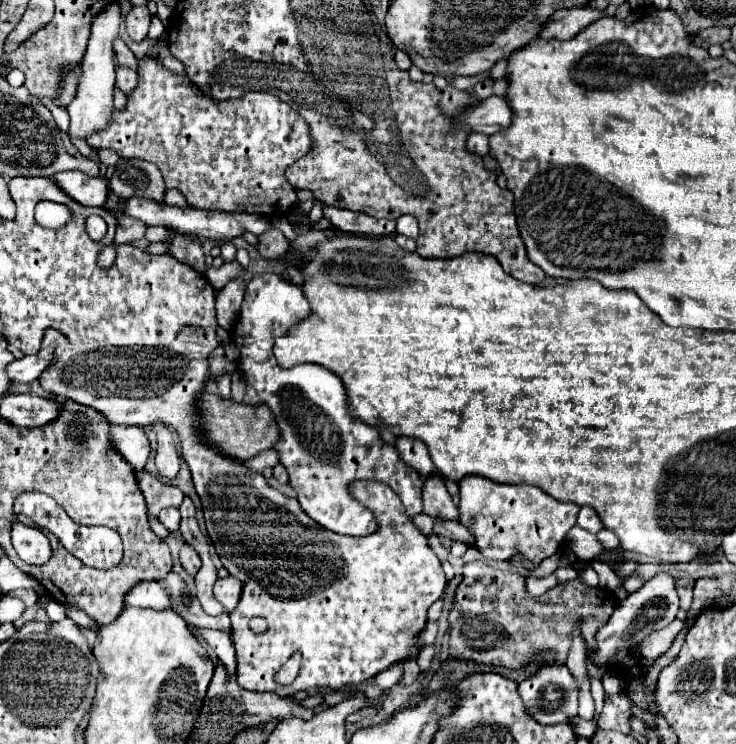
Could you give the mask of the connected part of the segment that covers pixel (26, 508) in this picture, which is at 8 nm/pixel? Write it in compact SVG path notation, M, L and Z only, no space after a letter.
M25 492L15 499L13 512L16 515L29 516L39 528L53 532L61 544L73 554L77 556L83 564L87 566L95 566L95 568L111 568L115 564L119 564L121 556L123 556L123 544L121 538L111 530L111 528L103 528L103 526L79 526L75 524L63 508L59 508L59 504L55 504L55 500L51 500L51 496L40 492Z

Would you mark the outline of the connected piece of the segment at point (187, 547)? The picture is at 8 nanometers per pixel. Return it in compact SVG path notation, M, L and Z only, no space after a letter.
M183 544L183 548L181 548L181 564L183 564L183 568L191 574L191 576L195 576L197 572L199 572L199 568L201 568L201 558L199 558L199 554L193 550L193 546L191 544Z

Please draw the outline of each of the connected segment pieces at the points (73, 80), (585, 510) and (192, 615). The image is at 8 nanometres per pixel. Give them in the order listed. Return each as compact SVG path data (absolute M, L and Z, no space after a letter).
M75 70L75 72L69 72L69 74L65 76L63 92L61 92L61 98L57 100L57 104L59 104L59 106L69 106L71 98L75 96L75 90L77 90L77 76L79 76L79 72L77 72L77 70Z
M583 506L583 508L579 510L577 524L579 524L581 528L585 528L587 532L591 532L591 534L597 534L597 532L603 528L603 524L601 524L601 520L597 518L595 510L589 508L589 506Z
M169 572L163 580L157 580L161 584L161 588L167 592L169 600L171 600L171 608L181 614L187 622L191 622L197 628L215 628L215 630L223 630L227 632L231 628L231 620L229 614L221 614L221 616L207 616L197 600L195 594L191 594L187 582L177 574L177 572Z

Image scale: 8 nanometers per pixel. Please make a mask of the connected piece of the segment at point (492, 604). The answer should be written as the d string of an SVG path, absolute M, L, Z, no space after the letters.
M467 562L463 566L463 580L457 586L453 608L449 612L449 656L461 660L475 660L479 664L519 668L529 658L543 650L557 652L557 664L563 664L571 646L573 624L581 618L581 634L587 648L599 626L611 616L617 606L617 596L609 590L589 588L581 580L557 584L545 596L535 598L525 588L525 578L509 570L493 568L485 562Z

